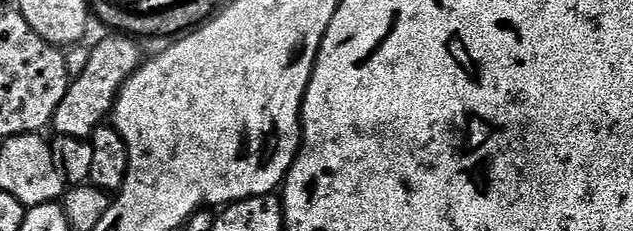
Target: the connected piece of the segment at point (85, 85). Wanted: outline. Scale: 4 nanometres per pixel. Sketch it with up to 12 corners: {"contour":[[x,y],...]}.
{"contour":[[110,34],[90,52],[52,128],[89,141],[144,55]]}

